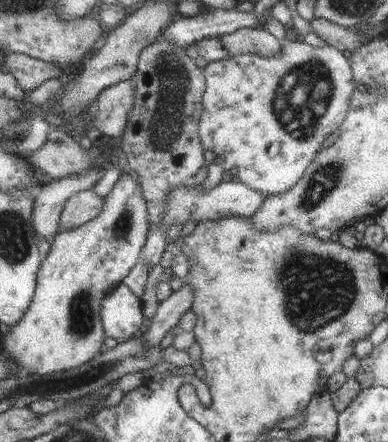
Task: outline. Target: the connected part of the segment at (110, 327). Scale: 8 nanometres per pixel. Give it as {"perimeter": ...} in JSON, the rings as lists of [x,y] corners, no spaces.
{"perimeter":[[[125,283],[113,289],[101,304],[107,338],[127,342],[146,328],[148,322],[143,315],[143,303]]]}

